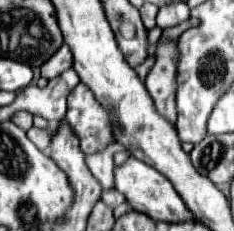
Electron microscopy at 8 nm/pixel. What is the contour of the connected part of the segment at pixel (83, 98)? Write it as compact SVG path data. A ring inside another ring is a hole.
M78 83L68 95L68 113L64 121L80 139L80 149L86 155L104 149L104 145L114 139L108 113L84 83Z

